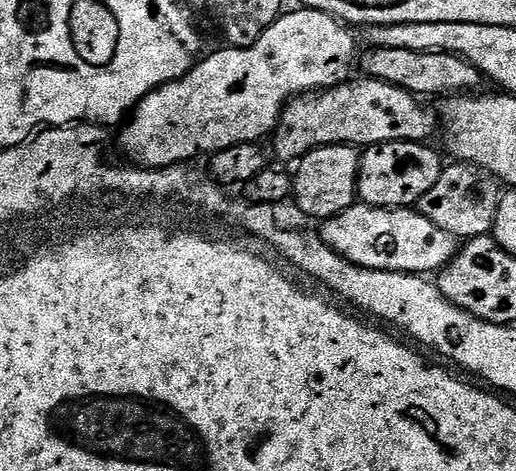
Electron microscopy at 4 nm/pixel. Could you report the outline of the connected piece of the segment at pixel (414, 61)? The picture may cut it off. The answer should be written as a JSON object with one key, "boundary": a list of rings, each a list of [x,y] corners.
{"boundary":[[[372,46],[368,53],[363,53],[362,64],[364,60],[365,77],[381,80],[382,82],[390,82],[394,86],[404,88],[408,92],[413,92],[418,98],[424,96],[440,96],[439,98],[447,98],[453,94],[468,94],[476,88],[482,81],[482,73],[462,56],[455,56],[449,52],[423,52],[422,50],[402,50],[401,48],[381,48]]]}

